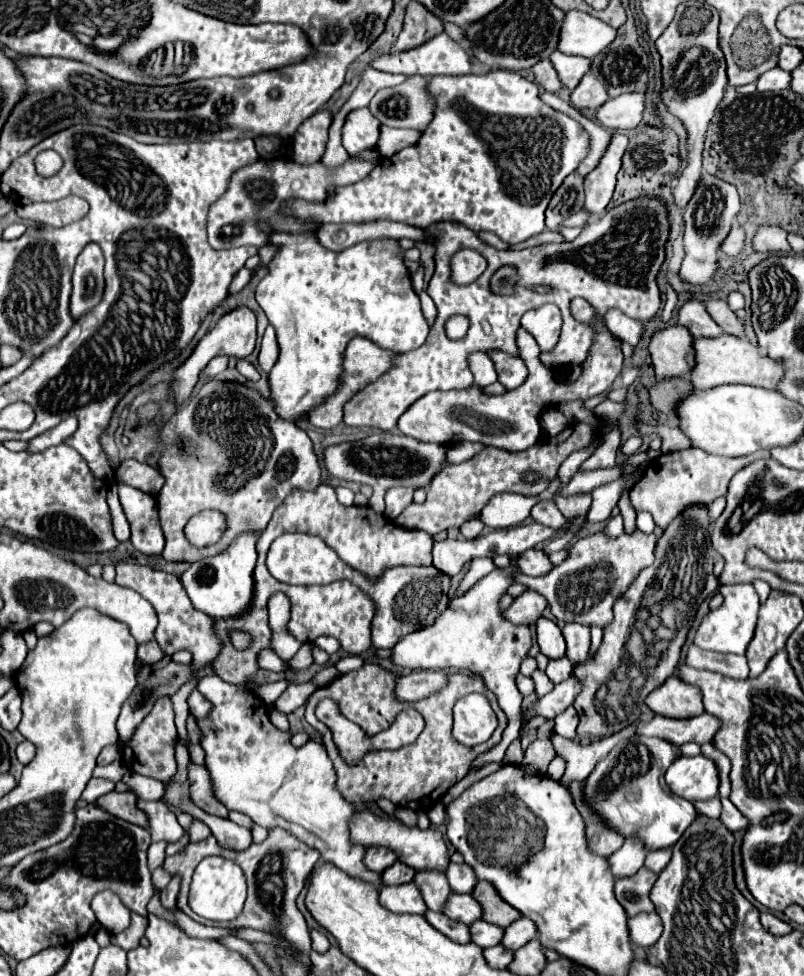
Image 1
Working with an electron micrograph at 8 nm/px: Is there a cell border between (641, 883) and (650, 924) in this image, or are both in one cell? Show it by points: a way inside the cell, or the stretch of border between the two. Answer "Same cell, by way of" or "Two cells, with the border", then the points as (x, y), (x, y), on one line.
Two cells, with the border (629, 918), (633, 918), (634, 916), (641, 914), (642, 912), (652, 913), (655, 911)

